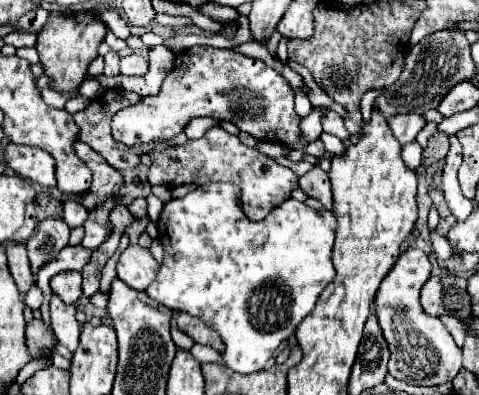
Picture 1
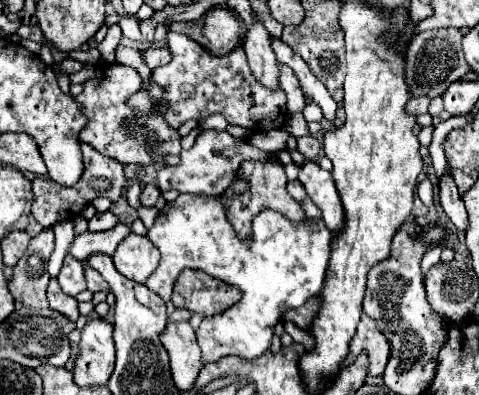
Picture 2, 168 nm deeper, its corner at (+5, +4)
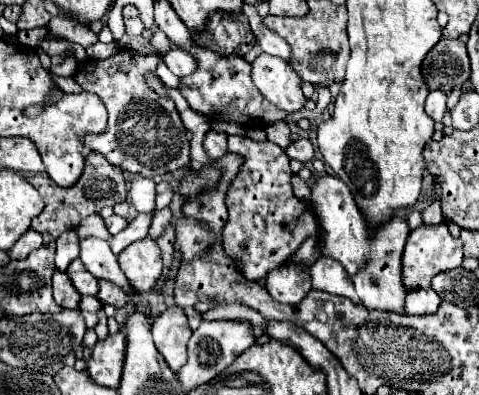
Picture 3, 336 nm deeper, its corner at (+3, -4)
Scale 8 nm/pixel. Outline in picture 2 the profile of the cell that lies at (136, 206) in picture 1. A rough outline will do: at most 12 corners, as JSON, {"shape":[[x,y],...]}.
{"shape":[[146,184],[140,200],[144,206],[154,206],[160,190],[156,184]]}

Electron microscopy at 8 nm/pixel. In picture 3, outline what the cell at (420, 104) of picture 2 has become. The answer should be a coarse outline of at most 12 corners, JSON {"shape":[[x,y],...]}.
{"shape":[[430,92],[426,114],[440,122],[446,112],[446,94]]}

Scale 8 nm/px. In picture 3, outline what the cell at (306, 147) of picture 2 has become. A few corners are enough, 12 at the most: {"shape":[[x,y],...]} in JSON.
{"shape":[[306,138],[286,148],[288,158],[310,162],[314,158],[312,142]]}

